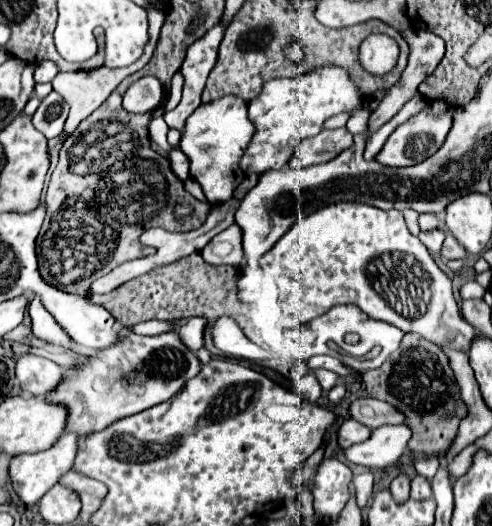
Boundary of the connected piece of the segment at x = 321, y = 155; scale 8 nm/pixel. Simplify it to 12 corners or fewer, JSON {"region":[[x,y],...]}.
{"region":[[347,128],[321,130],[295,150],[301,168],[353,144]]}

